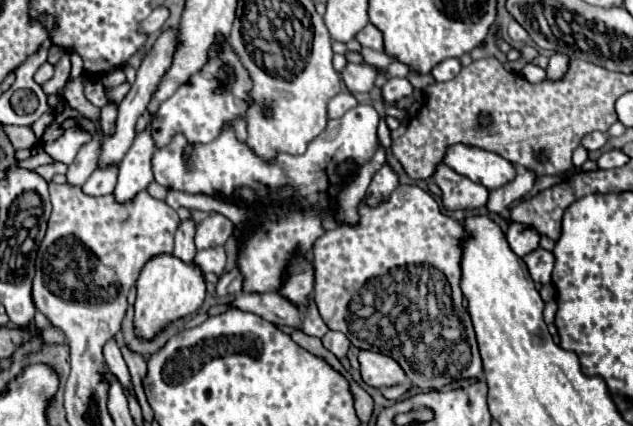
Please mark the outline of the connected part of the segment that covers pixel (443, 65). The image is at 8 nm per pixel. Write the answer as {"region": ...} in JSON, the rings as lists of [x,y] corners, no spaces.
{"region":[[[445,59],[439,65],[435,65],[431,75],[437,81],[451,81],[459,71],[461,71],[461,61],[459,59]]]}

